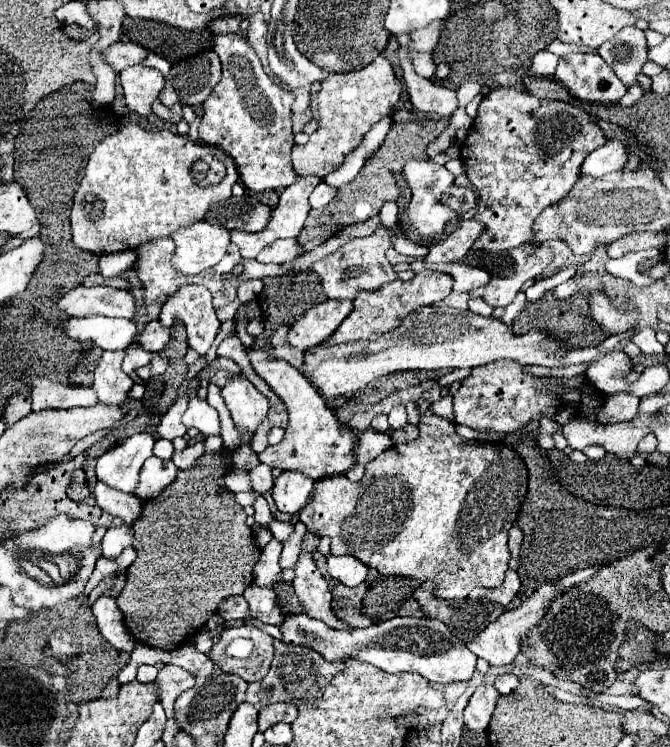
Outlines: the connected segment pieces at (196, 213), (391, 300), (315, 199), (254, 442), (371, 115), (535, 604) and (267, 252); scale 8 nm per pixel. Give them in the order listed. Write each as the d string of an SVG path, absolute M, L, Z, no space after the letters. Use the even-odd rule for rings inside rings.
M128 114L125 126L103 138L89 156L85 176L77 186L69 214L73 244L101 256L137 250L159 238L171 238L179 228L203 220L211 204L231 198L231 186L237 180L239 176L233 168L233 160L219 148L197 144L189 136L169 130L149 132L139 128ZM205 154L217 156L227 166L225 178L207 188L199 186L191 176L193 162L201 160Z
M423 270L423 272L417 272L415 278L409 282L395 280L395 282L385 284L379 292L359 292L353 302L355 310L343 320L339 330L325 344L333 346L333 344L361 340L361 338L375 340L379 334L385 334L393 328L397 328L401 324L401 318L407 316L409 312L417 310L419 306L427 306L427 304L435 304L435 302L443 300L451 292L451 284L453 284L451 276L447 276L445 272Z
M319 182L317 188L309 196L309 204L311 204L311 208L323 208L335 194L337 194L337 188L333 188L327 182Z
M263 420L263 424L259 424L259 428L255 430L255 436L251 438L251 448L253 448L253 452L263 452L265 448L267 448L267 430L271 428L271 424L269 424L269 420Z
M379 54L369 66L355 70L355 72L345 72L345 74L327 74L325 80L321 82L321 88L317 92L317 130L309 136L309 142L305 146L293 146L293 166L301 176L321 176L325 178L333 168L337 168L345 154L349 154L361 138L371 130L373 124L377 124L381 118L385 118L393 106L397 104L401 96L401 82L395 78L391 64Z
M575 572L575 574L569 574L569 576L561 578L557 584L543 584L543 586L539 586L539 588L537 588L525 602L521 602L521 604L519 604L517 608L513 608L513 610L503 612L495 622L491 622L483 632L479 632L479 636L475 636L473 642L467 642L465 646L467 646L473 654L477 654L479 658L487 660L491 666L511 664L511 662L515 660L517 652L519 652L521 640L525 638L527 630L533 628L533 626L543 618L543 614L547 612L547 608L545 608L545 600L551 598L551 594L555 594L555 592L559 592L559 590L565 590L565 588L573 586L573 584L579 580L577 576L581 576L581 574Z
M275 240L273 244L265 246L259 254L257 260L259 262L273 262L273 264L285 264L285 262L293 262L295 258L299 258L301 254L305 254L303 246L297 244L295 240Z

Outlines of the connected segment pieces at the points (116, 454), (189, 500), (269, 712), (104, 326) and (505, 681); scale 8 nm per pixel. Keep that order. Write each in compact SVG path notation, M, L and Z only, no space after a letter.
M139 432L123 444L107 450L97 460L97 480L125 494L135 494L141 466L149 456L153 456L155 442L157 438L153 434Z
M231 452L203 454L195 468L181 470L173 484L169 484L157 498L143 504L143 512L133 524L133 548L137 558L127 568L125 588L117 598L117 606L125 616L125 626L137 642L161 650L175 650L205 626L223 600L241 596L253 582L253 566L259 560L261 550L255 546L251 528L245 524L247 514L243 506L233 500L235 494L231 490L221 492L231 468Z
M269 704L259 712L259 730L267 730L275 726L277 722L287 722L291 724L297 716L297 706L295 704Z
M89 316L89 318L69 318L65 324L67 336L75 340L93 340L101 350L123 350L139 334L133 320Z
M501 674L495 678L495 688L499 690L499 694L509 694L517 688L517 676L513 674Z

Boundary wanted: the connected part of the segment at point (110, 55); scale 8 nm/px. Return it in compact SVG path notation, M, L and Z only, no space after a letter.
M117 42L105 52L105 56L107 56L107 62L115 68L115 72L121 72L127 66L141 64L147 58L147 50L133 42L127 42L127 44Z

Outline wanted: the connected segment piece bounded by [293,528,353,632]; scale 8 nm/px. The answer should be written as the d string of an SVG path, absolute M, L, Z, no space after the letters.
M309 528L303 534L301 540L301 554L295 564L295 580L293 588L295 594L303 606L303 614L311 616L315 620L323 620L333 630L353 630L345 620L339 620L331 608L331 592L327 586L327 580L321 576L321 572L315 566L313 552L319 546L319 536L315 536Z

